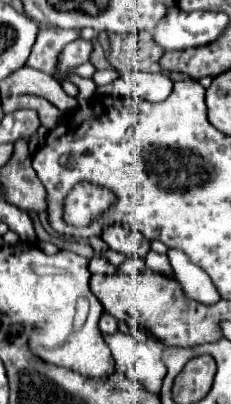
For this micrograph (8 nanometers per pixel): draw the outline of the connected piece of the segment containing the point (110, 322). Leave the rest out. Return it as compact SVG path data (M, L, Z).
M104 312L102 318L100 318L100 332L102 332L102 334L116 334L116 332L118 332L118 322L116 322L116 318Z

